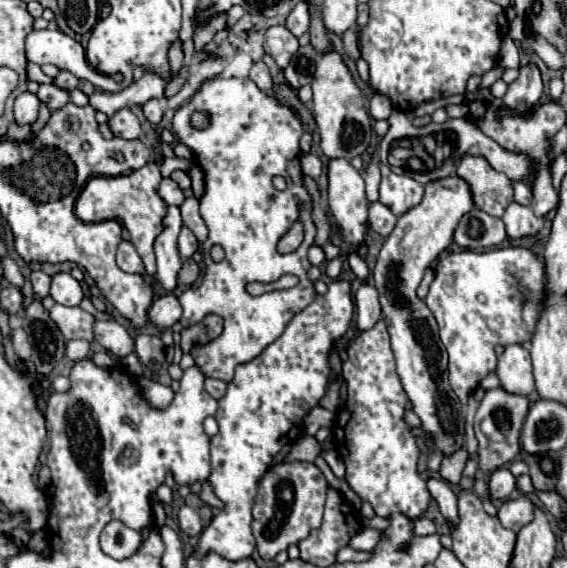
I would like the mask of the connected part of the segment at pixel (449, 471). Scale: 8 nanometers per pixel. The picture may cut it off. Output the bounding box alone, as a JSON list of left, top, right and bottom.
[440,451,468,485]

